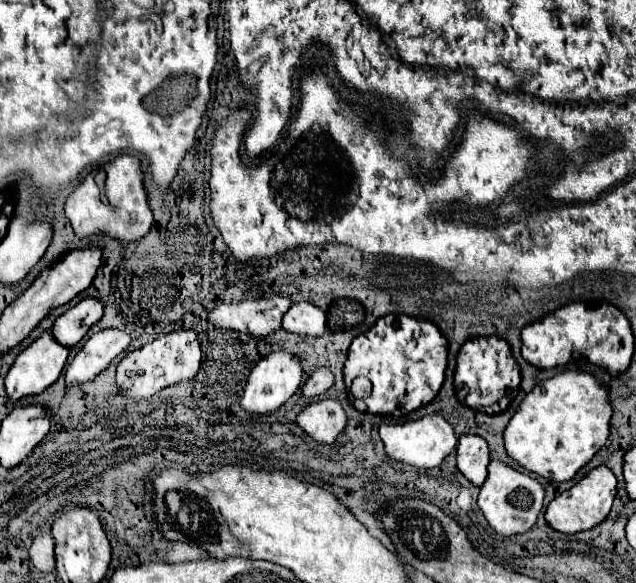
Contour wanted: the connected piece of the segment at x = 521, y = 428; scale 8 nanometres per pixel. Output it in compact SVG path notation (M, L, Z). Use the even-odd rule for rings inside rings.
M564 370L534 386L504 432L506 452L526 470L552 482L566 482L586 466L610 436L612 406L608 390L586 370Z

